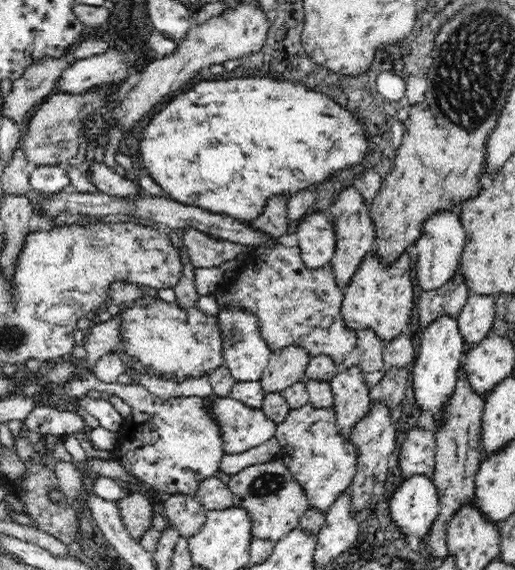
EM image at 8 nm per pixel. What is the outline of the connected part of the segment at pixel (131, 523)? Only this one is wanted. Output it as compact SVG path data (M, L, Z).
M143 492L131 493L116 503L125 530L135 541L140 541L143 534L153 524L153 501Z

